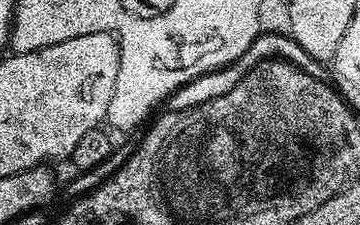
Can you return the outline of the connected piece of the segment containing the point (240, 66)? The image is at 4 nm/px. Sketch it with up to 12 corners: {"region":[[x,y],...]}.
{"region":[[261,33],[241,57],[166,100],[181,112],[231,91],[255,66],[287,61],[317,80],[328,66],[286,34]]}

